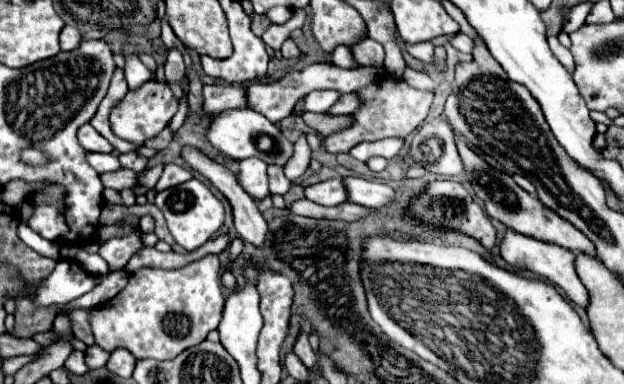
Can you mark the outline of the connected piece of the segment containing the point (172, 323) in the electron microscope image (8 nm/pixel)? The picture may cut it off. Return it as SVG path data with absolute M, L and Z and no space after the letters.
M207 255L195 263L189 263L183 269L167 271L167 269L155 269L155 267L141 267L139 271L131 273L129 283L123 291L119 291L111 301L105 305L99 305L89 311L89 323L95 337L95 343L107 351L113 353L115 349L123 347L127 349L135 359L157 359L167 361L177 357L189 347L199 345L205 341L207 333L217 329L219 317L223 311L223 293L221 293L221 263L217 255Z

